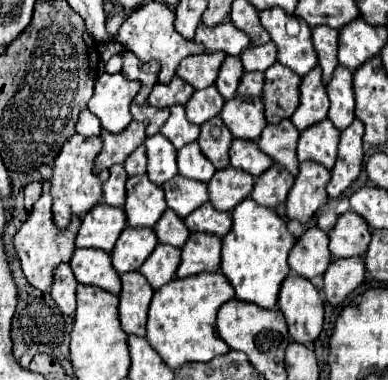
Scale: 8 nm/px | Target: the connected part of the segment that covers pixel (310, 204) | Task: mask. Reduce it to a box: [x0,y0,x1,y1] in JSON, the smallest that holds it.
[286,161,330,223]

